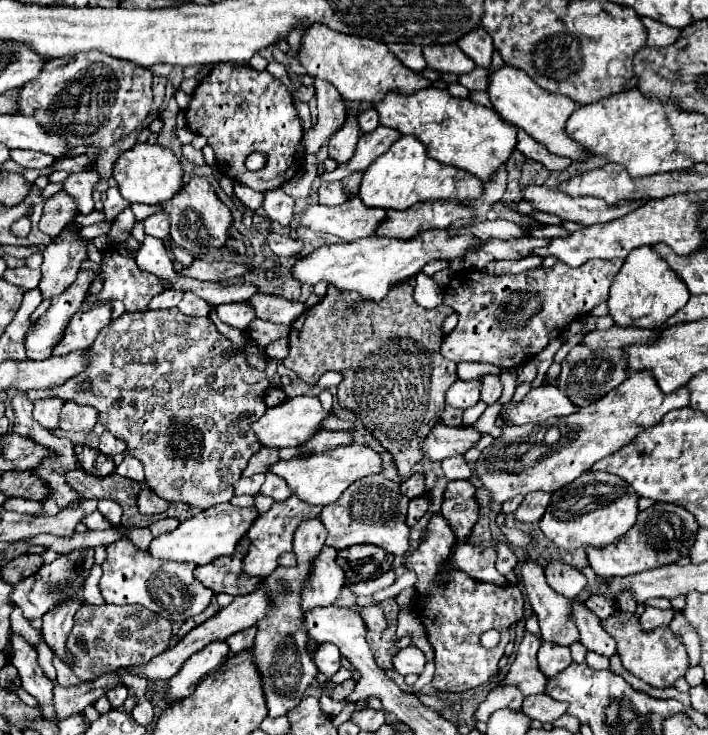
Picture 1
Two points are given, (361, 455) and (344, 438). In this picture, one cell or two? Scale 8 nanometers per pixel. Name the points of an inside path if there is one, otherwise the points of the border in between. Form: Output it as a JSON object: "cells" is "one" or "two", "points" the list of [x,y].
{"cells":"two","points":[[301,454],[309,455],[312,453],[323,453],[326,452],[328,449],[338,448],[340,445],[352,444]]}

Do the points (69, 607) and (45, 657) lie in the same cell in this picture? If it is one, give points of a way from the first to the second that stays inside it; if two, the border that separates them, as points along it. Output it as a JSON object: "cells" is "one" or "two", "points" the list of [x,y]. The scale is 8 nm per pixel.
{"cells":"two","points":[[42,637],[44,638],[44,641],[48,644],[48,647],[50,647],[50,649],[53,651],[53,654]]}

